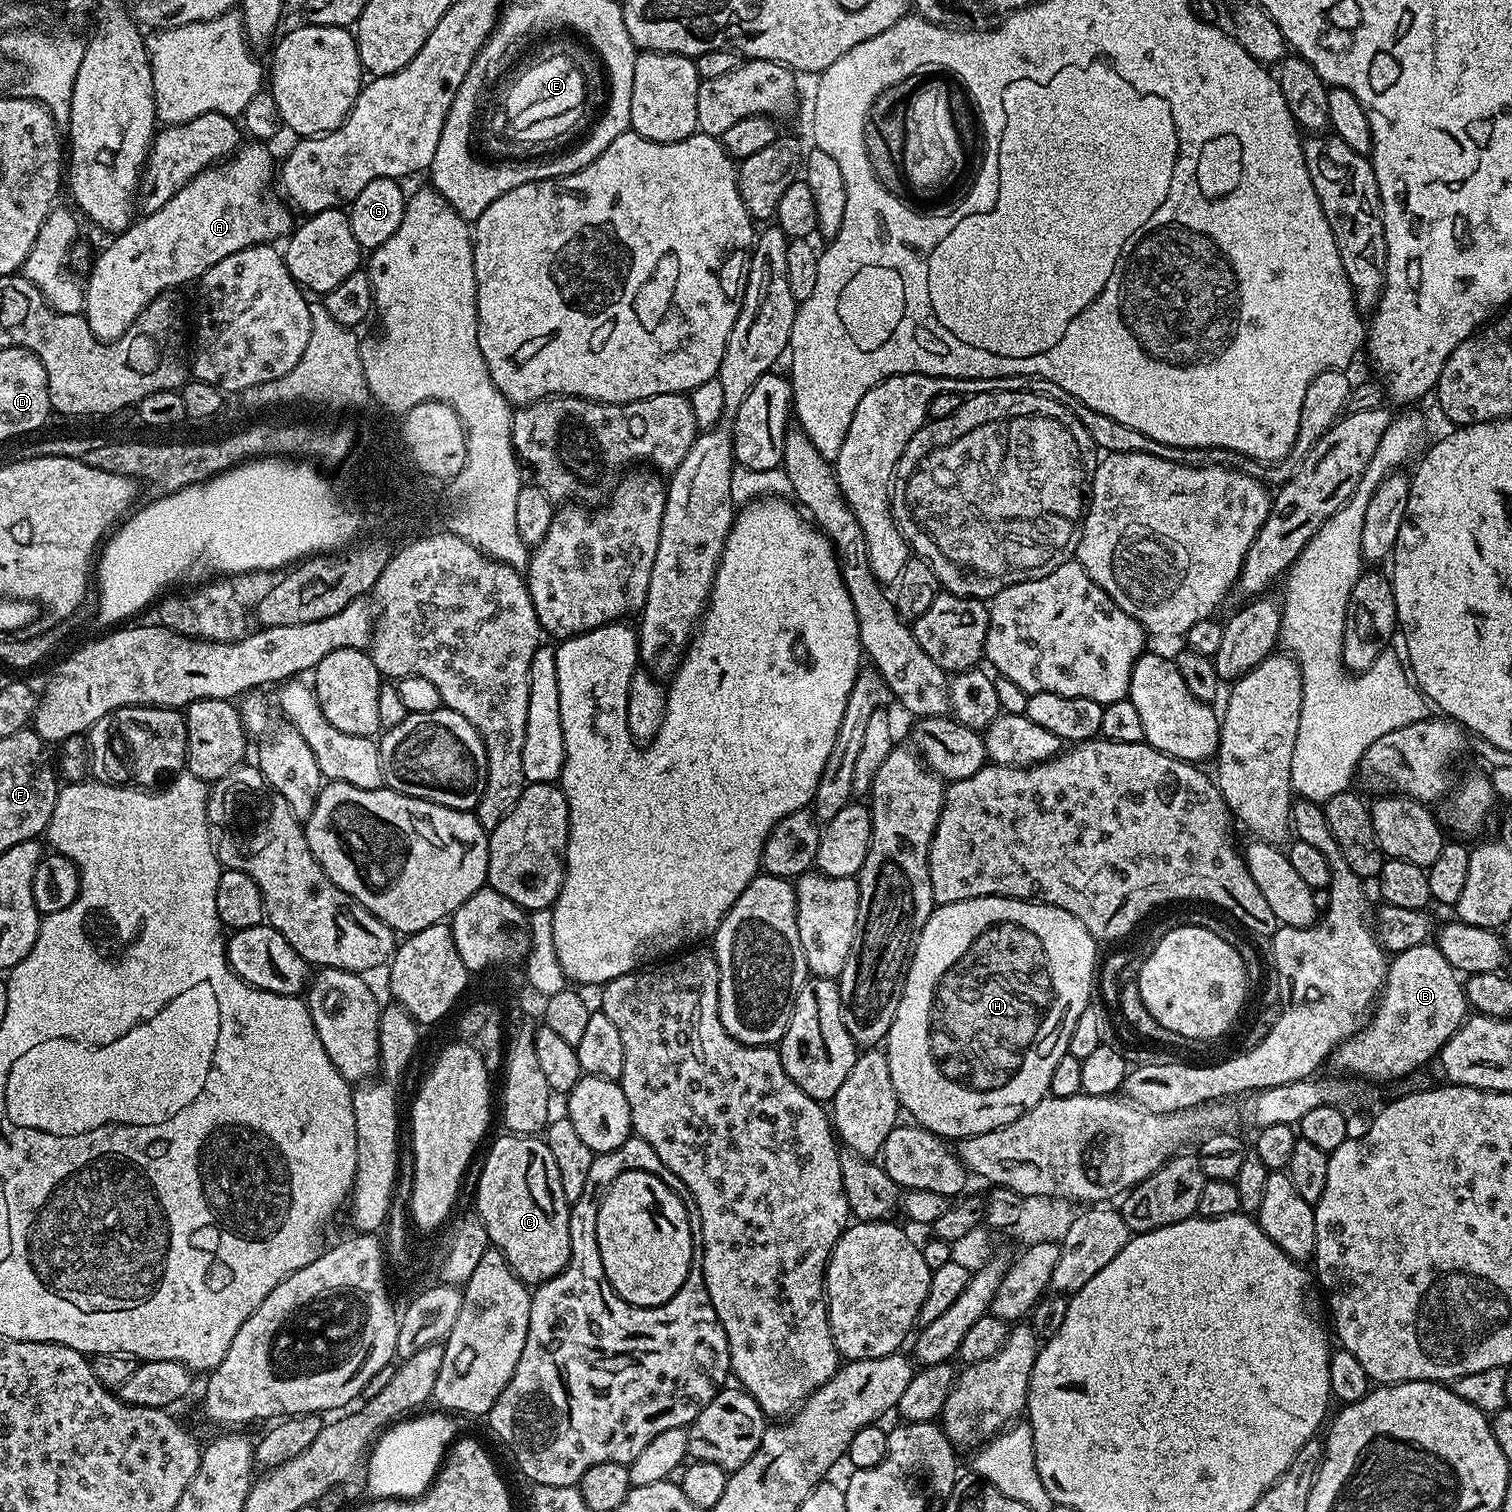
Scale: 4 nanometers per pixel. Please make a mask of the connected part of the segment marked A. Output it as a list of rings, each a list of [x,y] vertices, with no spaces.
[[[260,142],[245,143],[219,166],[202,170],[194,179],[186,182],[186,186],[182,186],[182,190],[178,190],[178,194],[174,194],[166,206],[147,213],[143,217],[145,220],[137,219],[123,232],[109,239],[112,241],[101,250],[92,273],[83,285],[82,315],[97,340],[117,340],[139,318],[149,302],[162,294],[171,293],[171,288],[179,284],[199,281],[222,258],[256,244],[271,245],[278,241],[279,236],[284,238],[291,233],[294,227],[293,209],[275,191],[268,192],[268,187],[274,184],[274,164],[272,168],[272,156],[264,148],[267,147]]]

